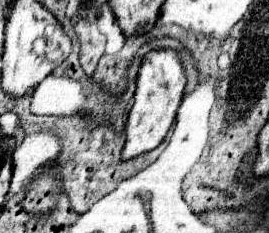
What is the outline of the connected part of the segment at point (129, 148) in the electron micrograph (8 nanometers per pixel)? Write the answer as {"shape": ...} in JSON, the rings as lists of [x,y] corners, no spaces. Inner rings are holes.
{"shape":[[[158,49],[144,57],[144,63],[138,73],[138,83],[136,83],[134,107],[128,113],[128,121],[124,127],[124,133],[126,133],[126,145],[122,149],[124,161],[156,149],[164,141],[166,133],[170,131],[176,119],[176,111],[182,101],[184,85],[186,85],[186,77],[184,77],[184,69],[182,69],[182,63],[176,51]]]}

